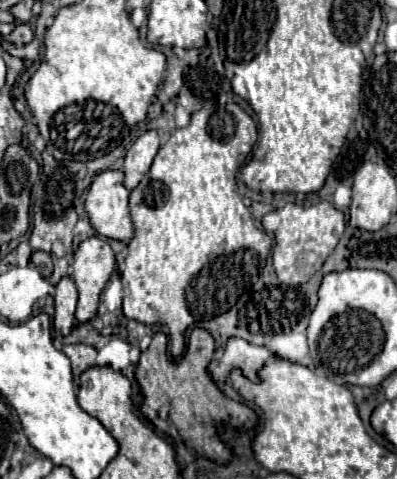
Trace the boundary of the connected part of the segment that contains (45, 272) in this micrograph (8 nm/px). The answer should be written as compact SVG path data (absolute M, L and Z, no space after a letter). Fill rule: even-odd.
M35 251L31 255L31 261L35 263L35 267L41 271L43 277L49 277L53 273L53 261L51 261L51 255L45 253L45 251Z

